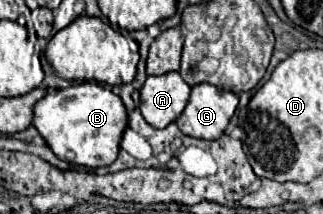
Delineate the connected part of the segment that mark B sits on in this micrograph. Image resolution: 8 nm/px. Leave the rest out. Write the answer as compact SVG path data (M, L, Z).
M81 82L65 90L49 90L47 96L35 104L33 126L57 158L85 168L99 168L109 166L119 154L121 136L127 128L127 110L123 100L107 86Z

